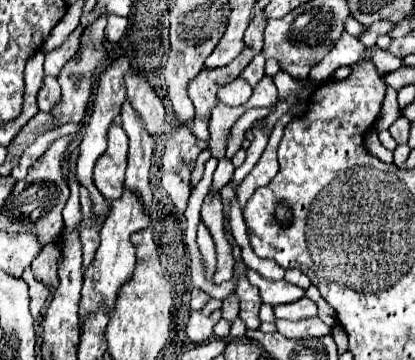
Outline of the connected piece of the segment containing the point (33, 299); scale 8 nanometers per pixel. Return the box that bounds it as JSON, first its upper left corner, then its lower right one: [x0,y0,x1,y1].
[22,268,50,318]

